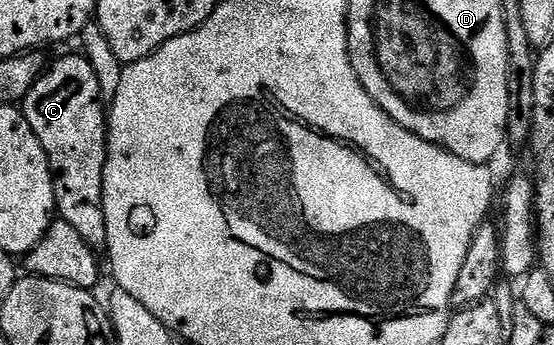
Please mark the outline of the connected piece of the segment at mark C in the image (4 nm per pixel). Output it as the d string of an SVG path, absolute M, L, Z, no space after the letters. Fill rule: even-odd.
M79 53L67 55L56 63L54 60L22 99L21 110L33 133L37 133L37 141L41 141L41 149L45 149L51 174L55 176L55 210L58 218L73 225L81 241L85 241L92 251L102 252L107 245L103 208L107 120L93 65Z

